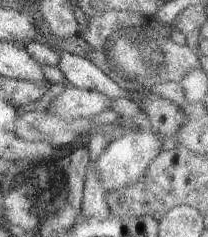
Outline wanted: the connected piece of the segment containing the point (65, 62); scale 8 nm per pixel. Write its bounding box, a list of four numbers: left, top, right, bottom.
[53,47,137,99]

